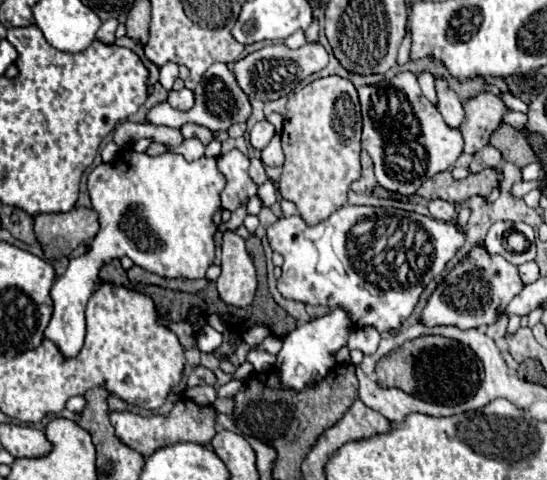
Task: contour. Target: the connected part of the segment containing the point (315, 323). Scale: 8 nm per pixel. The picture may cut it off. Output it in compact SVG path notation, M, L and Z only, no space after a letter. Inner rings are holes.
M334 309L334 311L328 311L328 315L312 319L310 323L304 323L296 327L292 333L288 333L282 341L282 349L276 355L280 385L284 385L284 389L300 391L322 381L326 373L336 365L334 353L346 345L350 329L352 329L352 323L348 313L342 309Z

